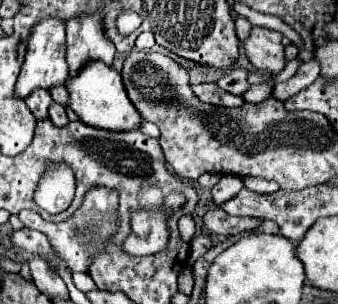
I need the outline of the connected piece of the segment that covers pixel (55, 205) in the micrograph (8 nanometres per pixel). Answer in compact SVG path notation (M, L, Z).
M49 167L35 191L35 203L49 213L59 213L71 205L73 193L75 193L73 171L69 167L59 169Z

